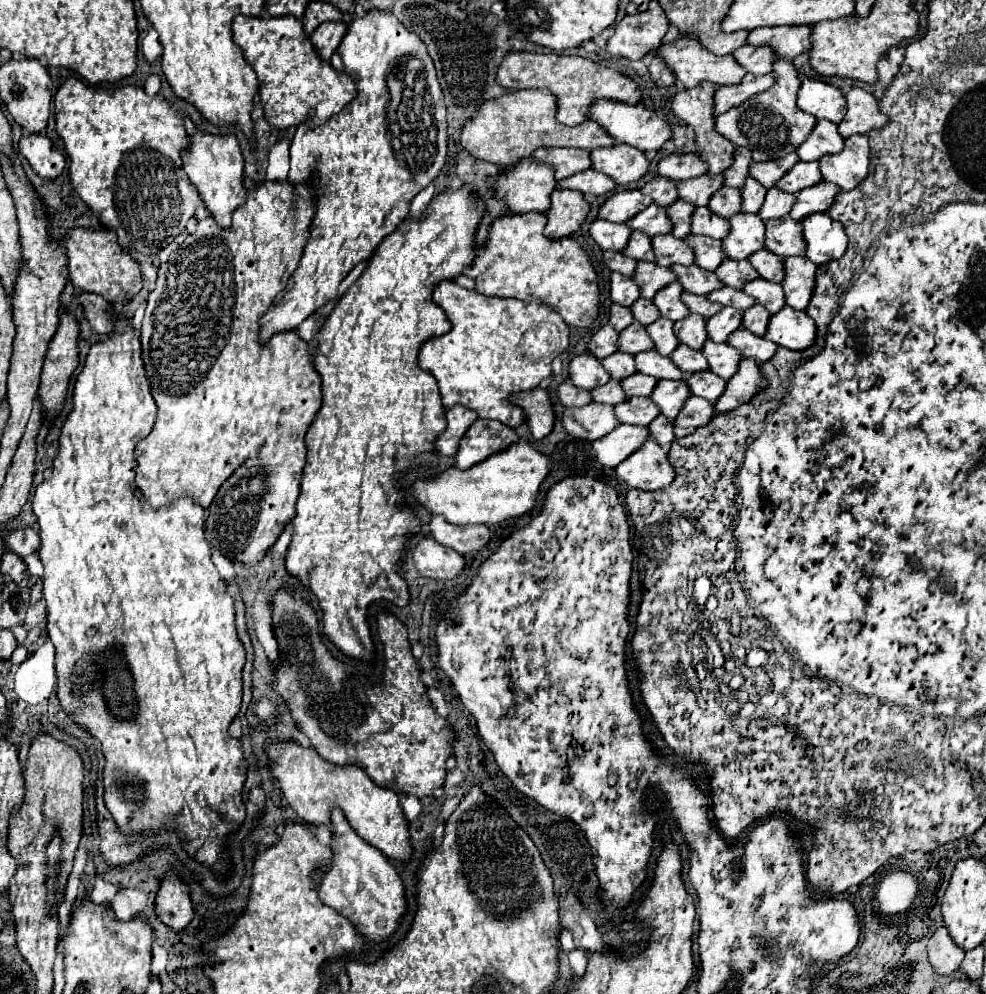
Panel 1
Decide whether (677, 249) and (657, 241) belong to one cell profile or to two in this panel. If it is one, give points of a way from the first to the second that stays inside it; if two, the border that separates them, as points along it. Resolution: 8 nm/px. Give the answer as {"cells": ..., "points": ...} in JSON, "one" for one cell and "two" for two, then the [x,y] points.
{"cells":"one","points":[[667,245]]}

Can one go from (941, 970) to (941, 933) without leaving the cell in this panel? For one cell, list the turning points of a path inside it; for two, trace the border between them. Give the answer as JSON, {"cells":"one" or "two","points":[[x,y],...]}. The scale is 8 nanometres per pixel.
{"cells":"one","points":[[942,952]]}

